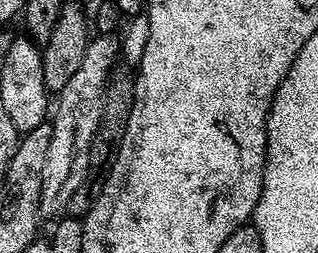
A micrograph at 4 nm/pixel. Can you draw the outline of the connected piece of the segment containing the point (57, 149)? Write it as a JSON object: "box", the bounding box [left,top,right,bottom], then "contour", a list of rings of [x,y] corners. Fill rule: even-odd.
{"box":[39,34,120,220],"contour":[[[96,34],[88,42],[85,61],[81,61],[77,73],[73,73],[69,85],[65,85],[65,89],[58,92],[59,104],[56,107],[54,104],[53,107],[49,157],[45,157],[45,173],[39,202],[39,213],[44,220],[54,220],[62,216],[73,193],[77,193],[77,189],[81,189],[83,184],[88,182],[87,171],[92,170],[91,146],[103,120],[103,106],[107,104],[107,88],[116,70],[115,62],[120,62],[120,59],[120,40],[114,34]]]}

